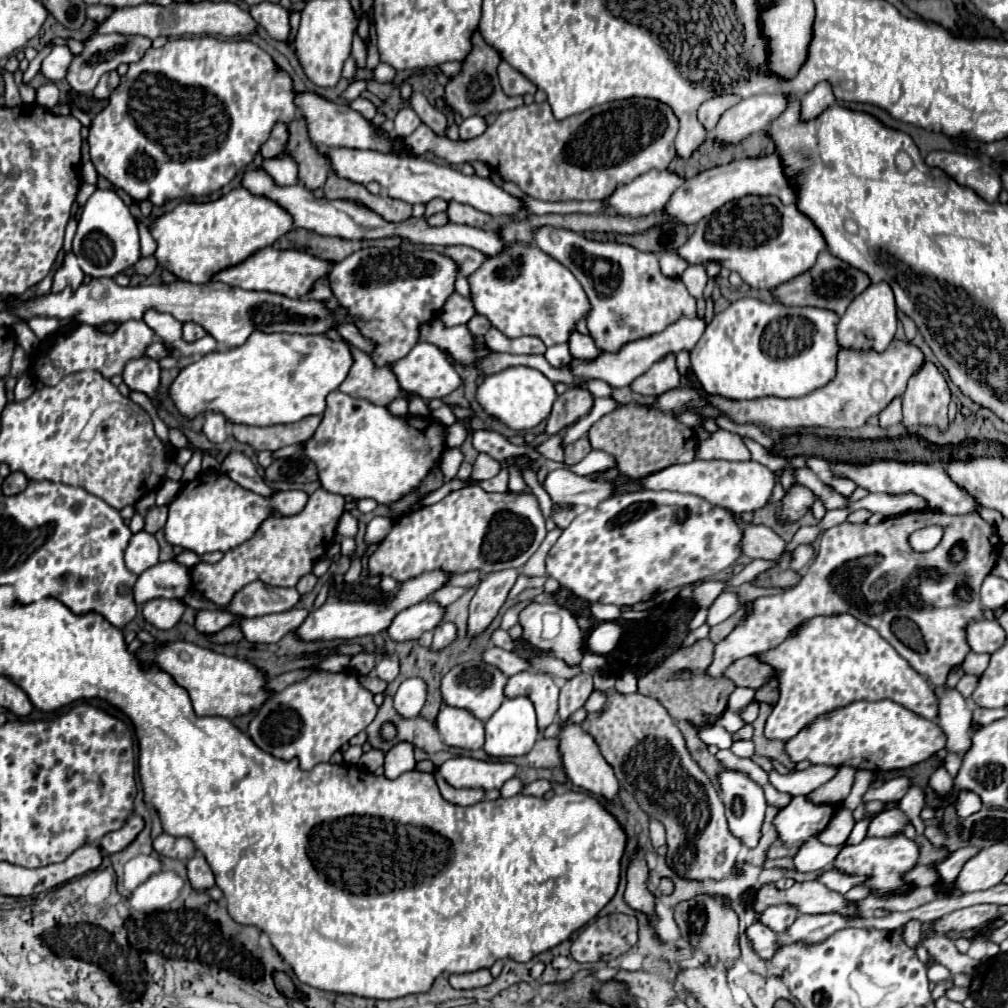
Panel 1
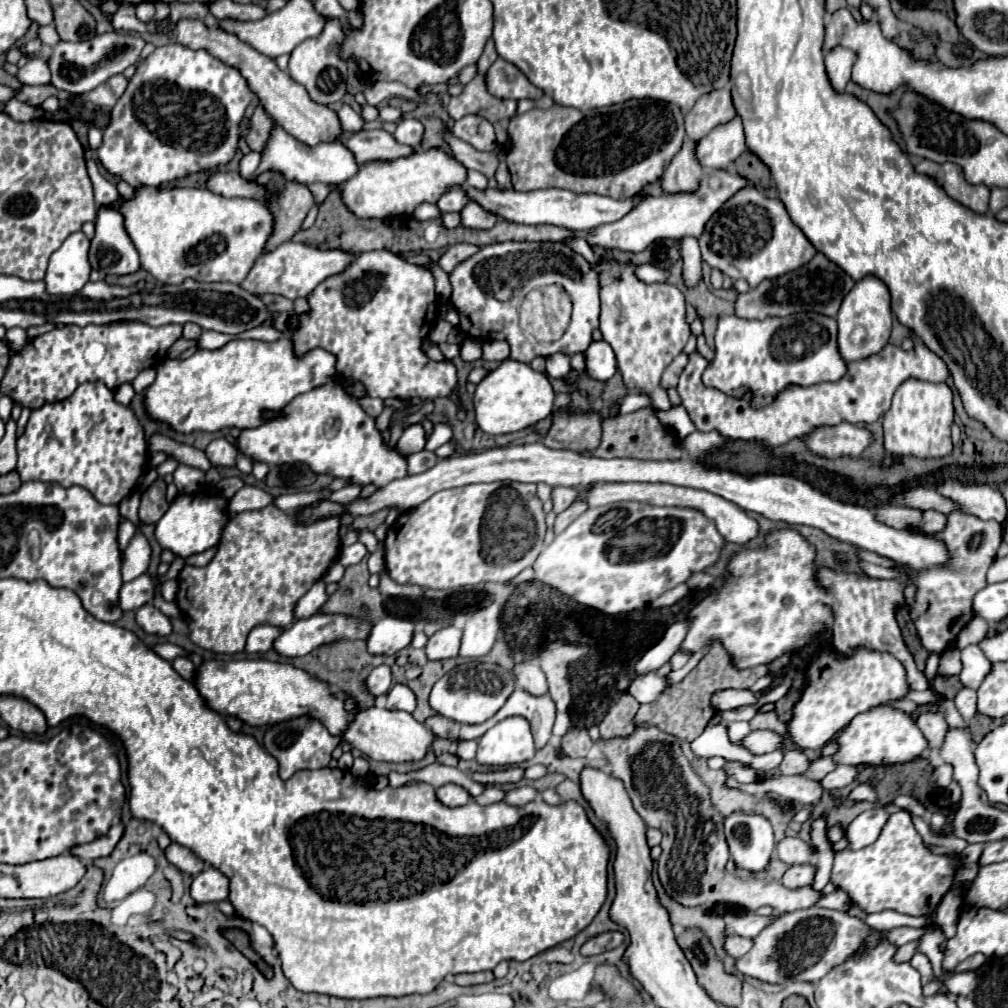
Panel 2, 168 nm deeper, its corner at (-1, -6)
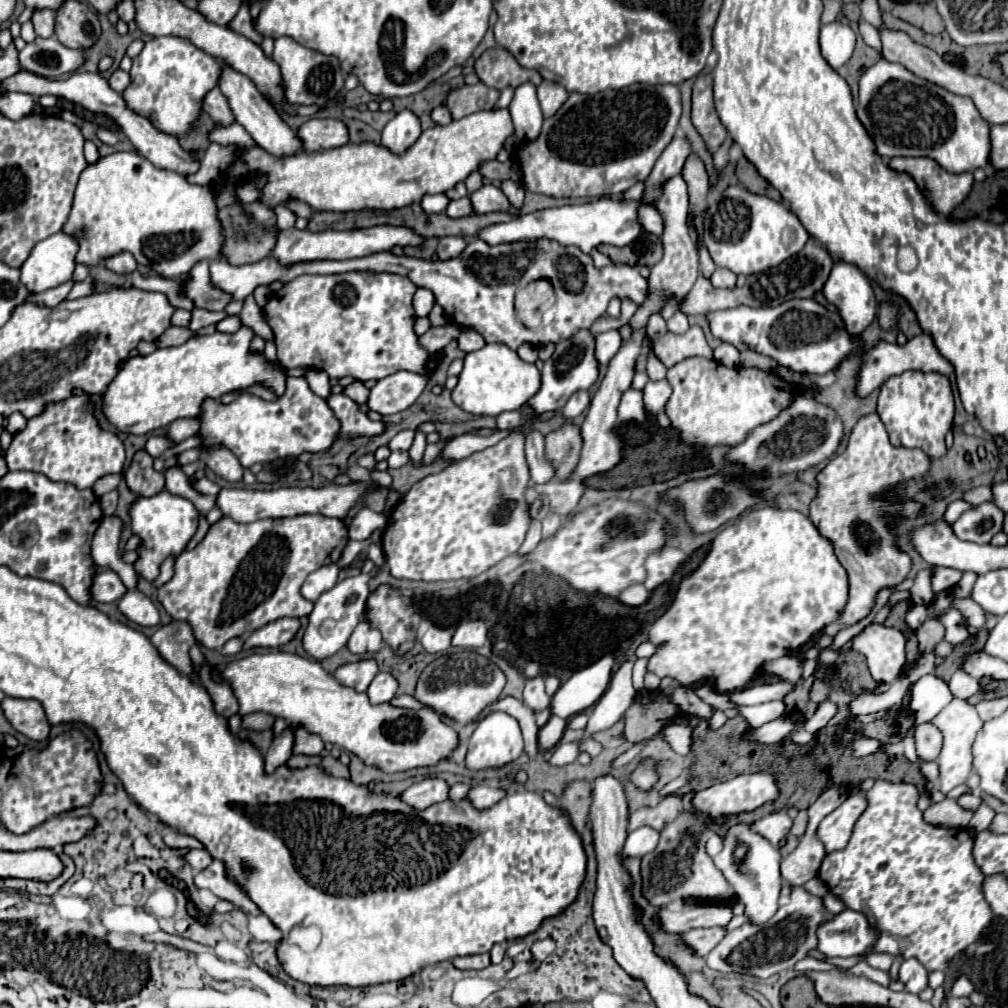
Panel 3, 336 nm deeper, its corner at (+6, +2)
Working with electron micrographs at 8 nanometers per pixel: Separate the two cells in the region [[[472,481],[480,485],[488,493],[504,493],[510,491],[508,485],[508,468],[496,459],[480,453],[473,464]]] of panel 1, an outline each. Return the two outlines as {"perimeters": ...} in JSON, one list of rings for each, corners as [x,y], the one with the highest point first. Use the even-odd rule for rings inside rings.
{"perimeters":[[[[480,453],[473,464],[472,481],[477,483],[497,476],[499,471],[502,470],[501,465],[502,464],[497,462],[496,459],[493,459],[493,457],[485,453]]],[[[501,465],[501,471],[497,474],[497,476],[492,477],[489,480],[482,480],[481,482],[477,482],[480,487],[485,489],[488,493],[504,493],[505,491],[510,491],[508,485],[508,468],[504,465]]]]}

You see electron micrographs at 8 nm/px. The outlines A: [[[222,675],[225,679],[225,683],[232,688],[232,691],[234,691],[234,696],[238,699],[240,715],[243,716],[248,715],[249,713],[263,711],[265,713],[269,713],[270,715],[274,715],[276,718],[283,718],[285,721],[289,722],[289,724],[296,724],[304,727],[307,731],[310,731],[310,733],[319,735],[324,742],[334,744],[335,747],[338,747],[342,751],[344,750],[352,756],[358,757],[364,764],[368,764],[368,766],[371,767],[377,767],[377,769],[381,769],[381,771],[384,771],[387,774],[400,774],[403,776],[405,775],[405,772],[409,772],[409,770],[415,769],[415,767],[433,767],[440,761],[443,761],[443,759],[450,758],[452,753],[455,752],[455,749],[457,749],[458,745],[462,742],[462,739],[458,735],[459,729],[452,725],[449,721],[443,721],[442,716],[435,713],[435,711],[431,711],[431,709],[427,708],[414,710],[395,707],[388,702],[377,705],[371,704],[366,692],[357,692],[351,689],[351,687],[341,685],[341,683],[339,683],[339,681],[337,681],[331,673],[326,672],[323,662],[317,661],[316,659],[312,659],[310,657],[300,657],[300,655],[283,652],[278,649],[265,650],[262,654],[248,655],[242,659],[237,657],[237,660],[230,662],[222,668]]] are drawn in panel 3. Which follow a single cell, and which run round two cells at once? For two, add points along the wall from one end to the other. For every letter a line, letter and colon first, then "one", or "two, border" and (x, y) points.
A: one

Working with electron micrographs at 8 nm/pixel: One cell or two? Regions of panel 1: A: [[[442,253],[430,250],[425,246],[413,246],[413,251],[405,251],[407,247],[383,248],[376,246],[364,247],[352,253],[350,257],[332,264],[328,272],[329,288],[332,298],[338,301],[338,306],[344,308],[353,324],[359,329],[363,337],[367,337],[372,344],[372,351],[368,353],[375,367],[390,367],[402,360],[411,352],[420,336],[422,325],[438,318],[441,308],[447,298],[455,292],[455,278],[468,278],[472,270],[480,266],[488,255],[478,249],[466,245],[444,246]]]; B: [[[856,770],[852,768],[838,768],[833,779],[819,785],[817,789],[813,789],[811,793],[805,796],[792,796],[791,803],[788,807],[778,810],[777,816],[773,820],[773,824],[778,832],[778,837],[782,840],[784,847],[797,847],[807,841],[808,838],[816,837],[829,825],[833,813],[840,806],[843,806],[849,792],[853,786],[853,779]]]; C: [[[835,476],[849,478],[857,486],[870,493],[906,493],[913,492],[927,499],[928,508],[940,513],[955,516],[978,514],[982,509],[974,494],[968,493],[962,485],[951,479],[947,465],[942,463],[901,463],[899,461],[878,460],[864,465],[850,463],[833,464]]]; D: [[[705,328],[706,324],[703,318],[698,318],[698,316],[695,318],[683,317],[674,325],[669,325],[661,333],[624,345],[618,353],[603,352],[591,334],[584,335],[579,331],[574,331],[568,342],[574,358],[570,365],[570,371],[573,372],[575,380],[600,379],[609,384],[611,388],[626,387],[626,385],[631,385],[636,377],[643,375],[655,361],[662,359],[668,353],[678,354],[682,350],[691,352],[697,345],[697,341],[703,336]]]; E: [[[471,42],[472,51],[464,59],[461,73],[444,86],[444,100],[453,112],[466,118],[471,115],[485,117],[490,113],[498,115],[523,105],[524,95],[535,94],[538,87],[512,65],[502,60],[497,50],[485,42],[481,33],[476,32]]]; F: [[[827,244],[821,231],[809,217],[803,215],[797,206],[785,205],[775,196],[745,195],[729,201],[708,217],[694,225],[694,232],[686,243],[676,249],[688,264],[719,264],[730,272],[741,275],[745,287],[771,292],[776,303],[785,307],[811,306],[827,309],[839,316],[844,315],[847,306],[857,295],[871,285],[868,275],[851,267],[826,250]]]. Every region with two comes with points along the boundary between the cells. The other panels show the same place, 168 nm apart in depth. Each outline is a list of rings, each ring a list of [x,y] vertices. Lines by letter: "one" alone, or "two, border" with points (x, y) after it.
A: two, border (441, 253), (455, 265), (455, 271), (458, 275)
B: two, border (804, 798), (815, 804), (828, 803), (838, 807)
C: one
D: two, border (604, 352), (601, 352), (593, 360), (574, 358)
E: two, border (501, 59), (497, 65), (497, 78), (500, 87), (506, 94), (522, 96)
F: two, border (825, 250), (816, 257), (814, 263), (807, 270), (777, 284), (769, 291)

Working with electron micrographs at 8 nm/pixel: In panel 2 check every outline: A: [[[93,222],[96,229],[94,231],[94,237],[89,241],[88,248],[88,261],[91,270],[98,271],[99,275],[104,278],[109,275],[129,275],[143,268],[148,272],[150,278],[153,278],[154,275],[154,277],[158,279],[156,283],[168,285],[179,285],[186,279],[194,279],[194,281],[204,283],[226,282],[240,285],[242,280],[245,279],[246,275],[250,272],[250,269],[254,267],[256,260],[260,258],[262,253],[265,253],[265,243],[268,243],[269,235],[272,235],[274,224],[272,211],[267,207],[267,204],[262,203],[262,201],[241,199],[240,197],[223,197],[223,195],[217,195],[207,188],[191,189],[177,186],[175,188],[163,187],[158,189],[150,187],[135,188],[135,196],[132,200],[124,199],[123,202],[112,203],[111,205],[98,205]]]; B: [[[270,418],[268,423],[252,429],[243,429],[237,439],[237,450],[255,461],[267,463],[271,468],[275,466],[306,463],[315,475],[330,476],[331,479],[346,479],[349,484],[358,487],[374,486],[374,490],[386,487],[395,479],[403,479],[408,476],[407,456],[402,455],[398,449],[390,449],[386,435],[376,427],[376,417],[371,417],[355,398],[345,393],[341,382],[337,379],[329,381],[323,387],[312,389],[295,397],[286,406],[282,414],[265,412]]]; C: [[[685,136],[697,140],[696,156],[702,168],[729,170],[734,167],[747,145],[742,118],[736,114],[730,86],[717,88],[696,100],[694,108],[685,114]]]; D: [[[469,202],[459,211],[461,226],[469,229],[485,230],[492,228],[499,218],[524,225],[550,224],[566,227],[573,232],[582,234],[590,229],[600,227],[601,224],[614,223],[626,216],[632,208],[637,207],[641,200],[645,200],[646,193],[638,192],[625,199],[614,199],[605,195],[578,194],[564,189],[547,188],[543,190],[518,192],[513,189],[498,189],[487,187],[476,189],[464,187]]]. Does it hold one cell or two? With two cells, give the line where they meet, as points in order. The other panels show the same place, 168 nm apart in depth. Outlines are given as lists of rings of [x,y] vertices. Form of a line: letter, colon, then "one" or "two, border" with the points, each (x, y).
A: two, border (110, 206), (123, 216), (123, 226), (137, 251), (141, 267)
B: one
C: two, border (737, 114), (726, 122), (721, 122), (714, 126), (697, 140)
D: two, border (469, 201), (477, 202), (485, 210), (491, 211), (498, 218)

